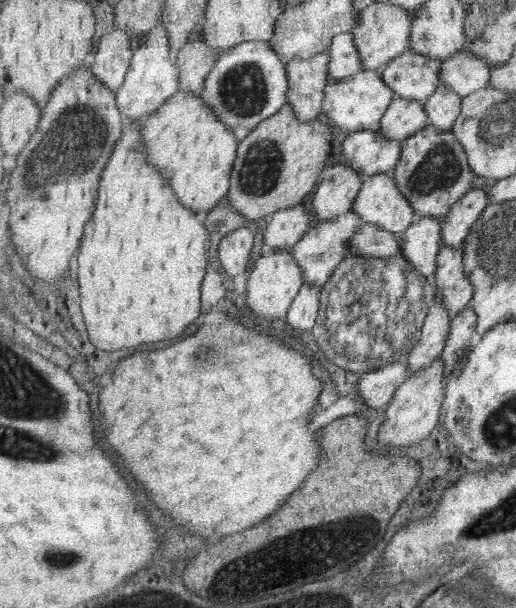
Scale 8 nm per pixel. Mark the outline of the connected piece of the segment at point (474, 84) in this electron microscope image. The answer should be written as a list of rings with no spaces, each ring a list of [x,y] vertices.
[[[462,50],[442,63],[441,84],[467,98],[488,87],[492,74],[492,66],[486,60]]]

